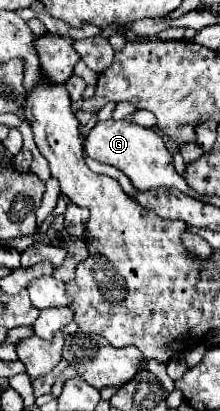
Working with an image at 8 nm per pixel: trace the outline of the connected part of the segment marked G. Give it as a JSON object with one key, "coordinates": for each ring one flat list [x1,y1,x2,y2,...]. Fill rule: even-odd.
{"coordinates":[[101,121,97,123,87,141,85,141,85,153,99,161,99,163,107,163,117,167,119,171,123,171,131,183,141,189,141,191,149,191,149,189,159,189,159,187,175,187,195,199,201,199,203,195,199,195,197,191,193,191,183,177,177,175,177,171,173,169,173,157,167,151,163,139,159,137,159,133,155,129,147,129,129,121]]}

